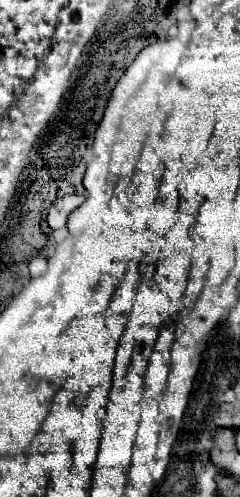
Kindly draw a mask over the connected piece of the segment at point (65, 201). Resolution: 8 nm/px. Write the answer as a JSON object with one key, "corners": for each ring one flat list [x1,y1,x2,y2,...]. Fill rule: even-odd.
{"corners":[[65,195,61,199,57,199,47,215,47,223,51,229,63,229,67,223,67,217,73,209,77,209,81,203,85,201,83,195]]}

